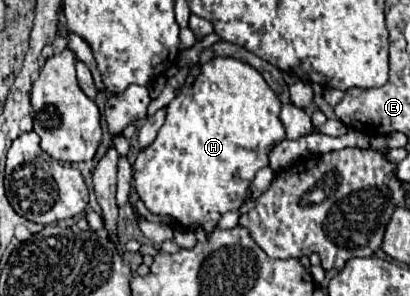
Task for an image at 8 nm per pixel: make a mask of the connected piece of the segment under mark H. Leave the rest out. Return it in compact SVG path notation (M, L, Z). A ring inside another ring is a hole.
M215 57L209 63L195 63L185 85L167 105L167 117L157 133L157 139L139 153L133 165L139 199L151 213L175 217L181 227L193 229L195 225L201 225L207 233L213 231L223 213L237 209L245 201L255 173L269 163L269 151L285 139L279 111L279 97L265 83L263 75L249 63L233 57Z

